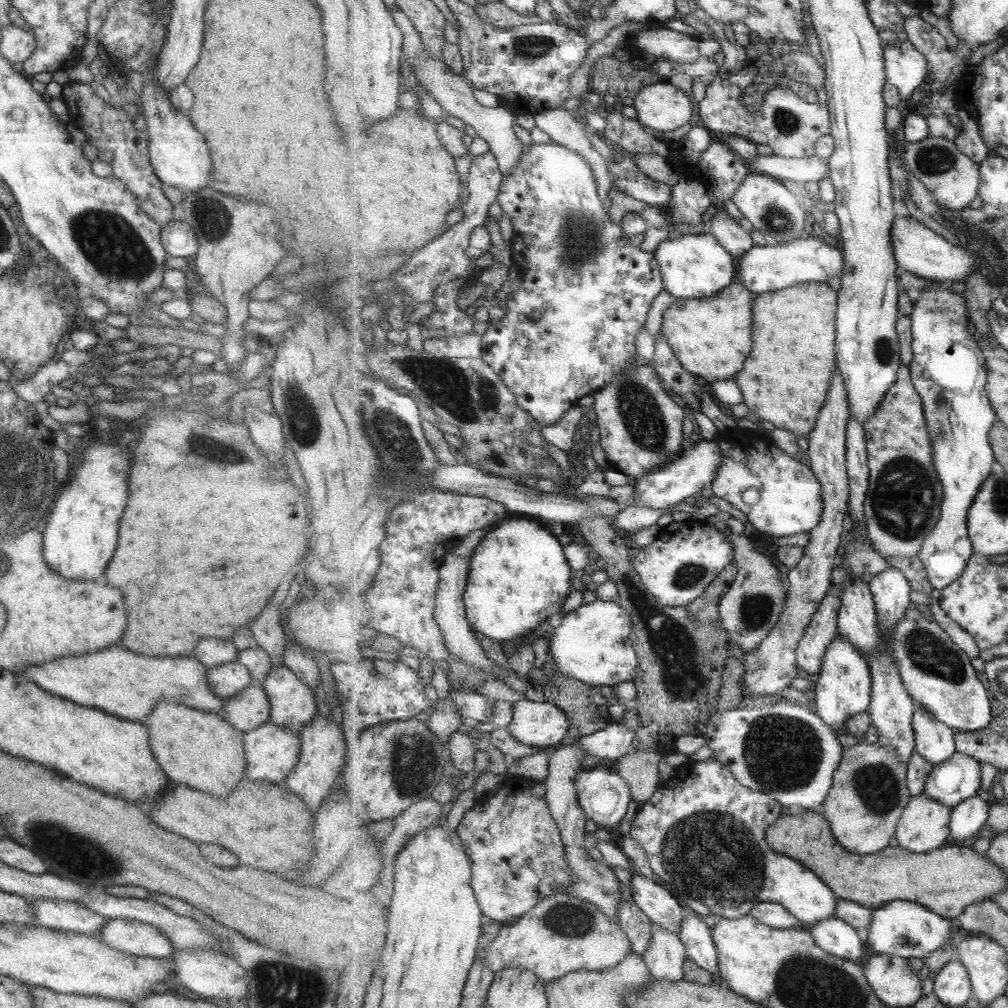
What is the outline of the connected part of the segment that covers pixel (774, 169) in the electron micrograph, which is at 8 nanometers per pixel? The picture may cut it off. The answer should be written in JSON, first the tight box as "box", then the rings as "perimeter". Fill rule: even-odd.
{"box":[747,154,830,185],"perimeter":[[[775,154],[757,155],[753,161],[747,160],[751,172],[771,176],[773,179],[794,181],[799,185],[830,177],[830,162],[816,155],[792,159]]]}

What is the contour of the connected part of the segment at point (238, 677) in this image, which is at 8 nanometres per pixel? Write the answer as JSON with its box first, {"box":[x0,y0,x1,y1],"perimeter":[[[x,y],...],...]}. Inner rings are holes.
{"box":[207,662,252,698],"perimeter":[[[239,662],[221,664],[207,668],[207,682],[217,698],[233,696],[252,682],[251,674]]]}

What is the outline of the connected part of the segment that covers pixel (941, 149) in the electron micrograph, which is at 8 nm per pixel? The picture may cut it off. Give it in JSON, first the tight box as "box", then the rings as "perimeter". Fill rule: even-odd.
{"box":[903,135,982,211],"perimeter":[[[929,135],[917,142],[905,142],[903,156],[909,172],[927,186],[939,205],[960,211],[977,198],[982,184],[980,165],[963,154],[955,141]]]}

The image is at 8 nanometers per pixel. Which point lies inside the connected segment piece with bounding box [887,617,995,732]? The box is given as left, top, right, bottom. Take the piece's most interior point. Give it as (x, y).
(937, 673)

